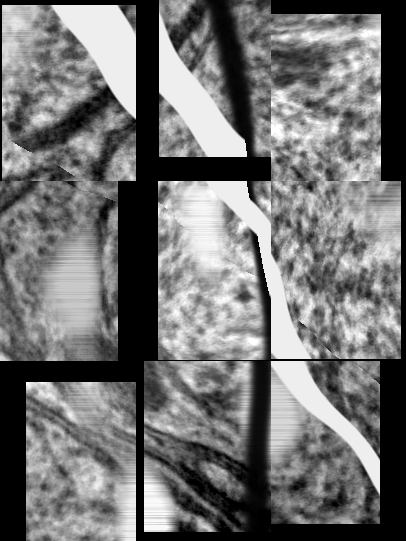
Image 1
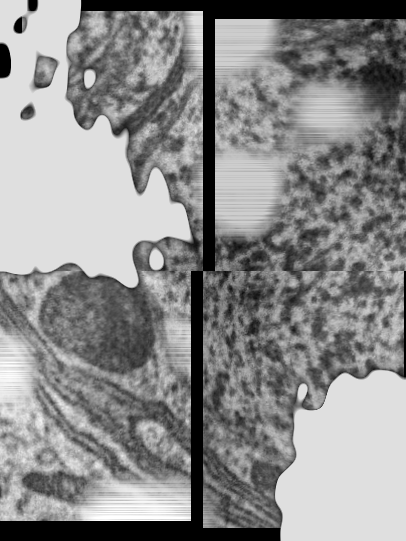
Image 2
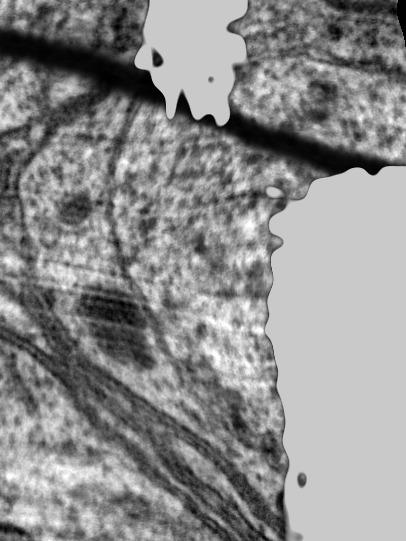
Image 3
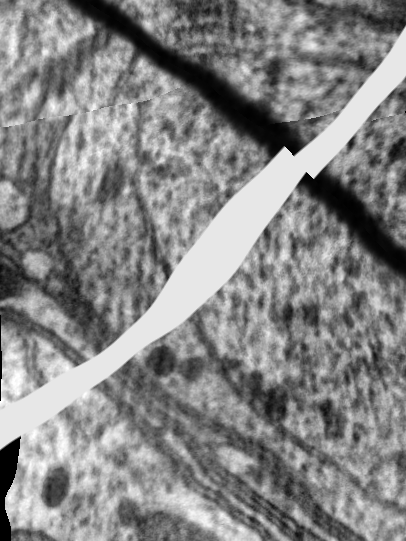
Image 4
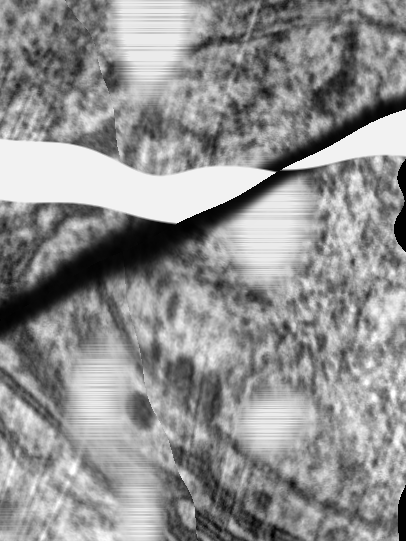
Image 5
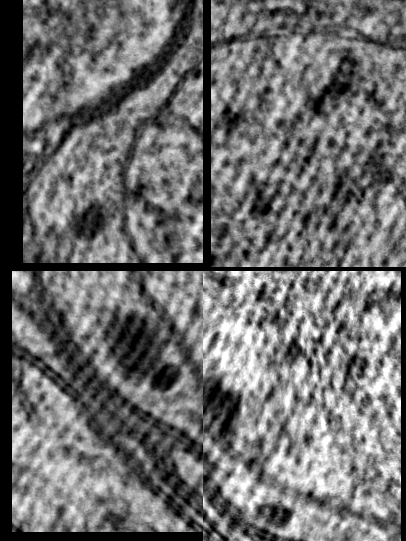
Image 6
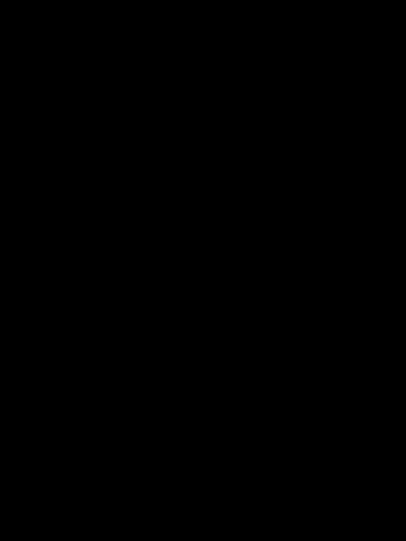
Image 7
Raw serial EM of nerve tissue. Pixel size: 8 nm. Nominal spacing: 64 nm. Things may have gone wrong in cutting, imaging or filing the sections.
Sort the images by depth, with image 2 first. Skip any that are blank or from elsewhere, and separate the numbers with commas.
2, 1, 3, 6, 5, 4

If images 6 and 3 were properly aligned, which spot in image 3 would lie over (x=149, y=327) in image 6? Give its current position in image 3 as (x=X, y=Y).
(x=125, y=304)

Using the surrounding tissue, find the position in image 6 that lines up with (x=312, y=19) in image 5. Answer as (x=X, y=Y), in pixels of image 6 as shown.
(x=309, y=30)

